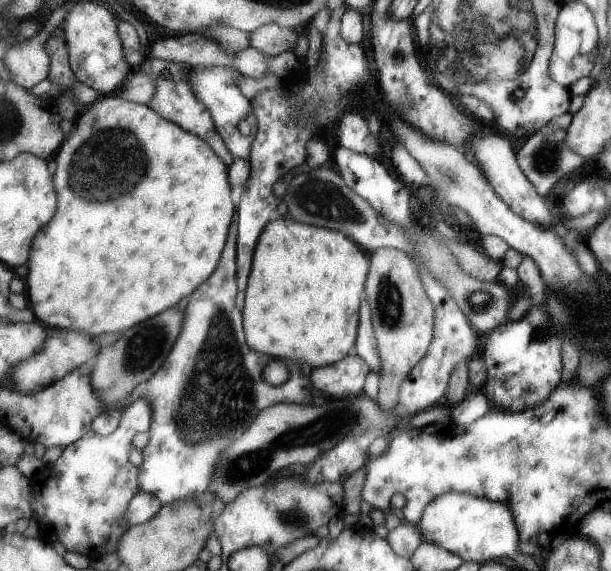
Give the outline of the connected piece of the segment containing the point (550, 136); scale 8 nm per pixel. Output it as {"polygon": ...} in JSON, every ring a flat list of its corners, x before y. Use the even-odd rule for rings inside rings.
{"polygon":[[567,112,551,119,550,123,547,123,540,131,527,137,525,145,519,149,517,154,519,168,522,169,523,174,534,185,535,191,541,197,547,197,547,193,553,189,553,185,563,175,579,169,587,161,579,153,569,152,569,149,565,147,565,135,567,135,567,129,571,125,572,117,571,113]]}

